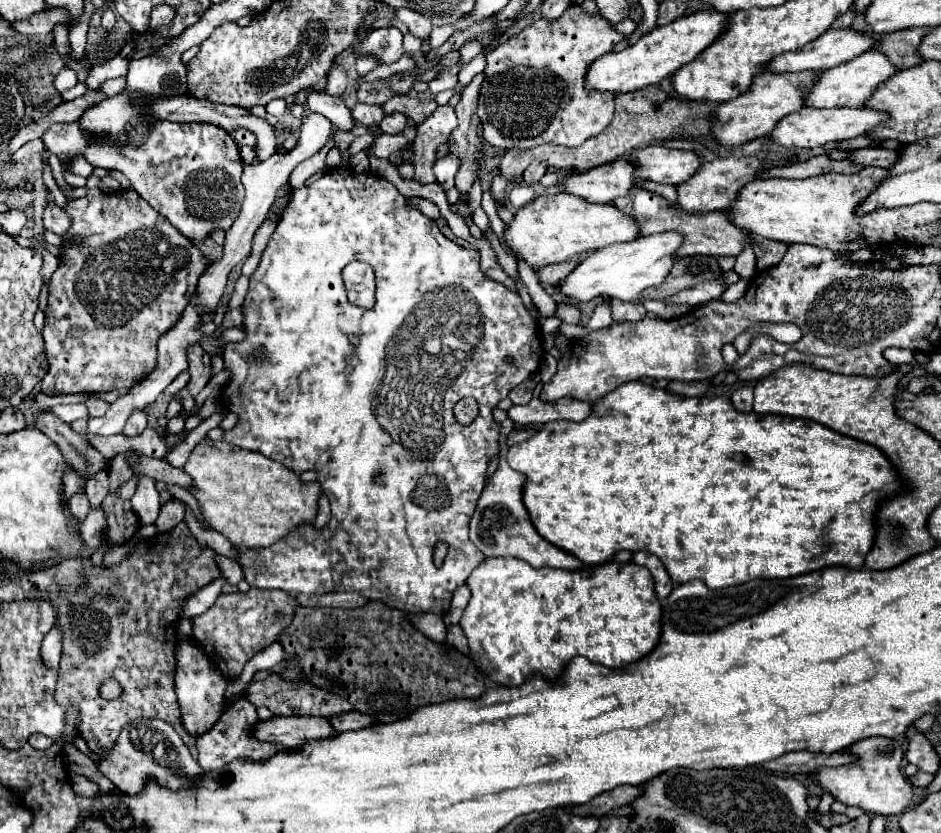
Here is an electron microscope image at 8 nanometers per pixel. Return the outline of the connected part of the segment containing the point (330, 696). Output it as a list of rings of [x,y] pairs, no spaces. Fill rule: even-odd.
[[[269,675],[265,681],[253,683],[247,691],[245,697],[255,705],[255,707],[267,707],[275,715],[313,715],[313,717],[333,717],[339,713],[349,713],[351,705],[343,701],[343,697],[335,697],[335,693],[327,693],[327,689],[319,689],[311,683],[305,683],[303,687],[295,687],[289,681],[279,679],[279,675]]]

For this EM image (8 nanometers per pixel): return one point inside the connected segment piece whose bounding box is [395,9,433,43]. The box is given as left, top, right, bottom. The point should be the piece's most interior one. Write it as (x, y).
(417, 24)

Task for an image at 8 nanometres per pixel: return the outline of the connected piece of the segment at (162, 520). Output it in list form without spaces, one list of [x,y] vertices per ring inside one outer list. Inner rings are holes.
[[[171,497],[169,501],[165,501],[163,507],[161,507],[161,513],[159,513],[159,519],[155,521],[157,529],[159,531],[169,531],[177,523],[181,523],[183,517],[185,517],[185,507],[187,505],[181,499],[177,499],[177,497]]]

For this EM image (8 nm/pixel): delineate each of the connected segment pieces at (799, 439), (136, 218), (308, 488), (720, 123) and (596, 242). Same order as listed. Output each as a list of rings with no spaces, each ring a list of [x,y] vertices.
[[[641,381],[623,383],[607,397],[593,403],[593,413],[581,421],[553,421],[545,423],[543,429],[523,441],[515,443],[507,451],[509,467],[527,475],[523,487],[523,503],[531,515],[531,521],[541,537],[551,541],[555,547],[575,555],[587,565],[599,565],[609,561],[617,551],[647,551],[657,555],[675,583],[687,583],[701,579],[709,589],[723,589],[751,579],[787,579],[803,573],[823,569],[827,565],[847,565],[851,569],[863,569],[863,561],[875,543],[875,513],[879,503],[901,495],[907,485],[901,481],[899,471],[891,465],[889,457],[881,449],[839,435],[809,419],[785,417],[785,415],[757,415],[739,413],[729,399],[723,397],[683,397],[665,389],[655,389]]]
[[[89,189],[87,197],[71,199],[65,211],[73,217],[67,235],[79,235],[81,247],[65,245],[59,269],[53,273],[45,309],[45,353],[49,371],[41,381],[47,395],[81,391],[129,391],[157,365],[157,339],[181,317],[197,279],[209,267],[205,255],[183,237],[163,215],[159,215],[135,189],[105,193]]]
[[[203,441],[203,443],[199,443],[193,449],[183,471],[193,477],[193,483],[195,483],[193,495],[197,497],[197,501],[201,505],[205,521],[215,531],[225,535],[235,547],[261,549],[261,547],[273,545],[275,541],[287,537],[287,533],[291,529],[295,529],[295,525],[313,523],[317,517],[317,511],[319,511],[319,497],[323,495],[317,481],[303,483],[301,477],[297,473],[293,473],[291,469],[287,469],[285,465],[279,465],[277,461],[271,461],[271,459],[263,457],[261,453],[235,447],[227,441]]]
[[[807,71],[807,73],[761,73],[753,79],[751,89],[745,95],[739,95],[733,101],[721,103],[715,113],[715,139],[725,145],[741,145],[745,141],[765,137],[769,135],[775,125],[789,113],[799,111],[805,107],[805,95],[811,89],[811,81],[819,77],[819,71]]]
[[[547,193],[515,213],[511,225],[505,227],[507,245],[513,249],[515,255],[523,257],[531,267],[551,265],[567,261],[573,255],[591,253],[595,249],[613,245],[613,243],[627,243],[639,237],[639,225],[627,217],[615,205],[599,205],[587,203],[583,197],[575,197],[571,193]]]

